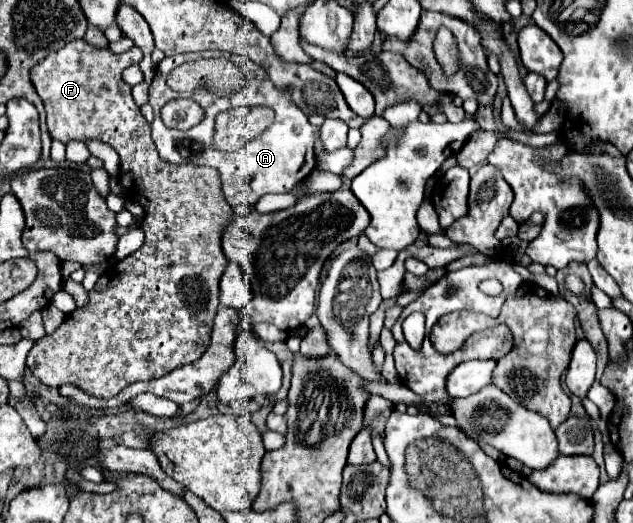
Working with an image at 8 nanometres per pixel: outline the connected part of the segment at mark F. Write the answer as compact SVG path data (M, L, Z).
M77 39L51 53L45 61L31 69L33 87L47 111L51 139L65 145L69 141L89 139L111 143L111 147L121 157L117 179L123 187L125 199L141 205L145 213L141 225L145 231L143 247L123 261L113 263L89 291L89 303L67 315L61 327L53 335L39 339L27 355L27 367L41 383L49 387L73 383L95 397L113 397L135 381L163 377L167 371L201 357L209 345L213 317L219 305L219 277L227 267L227 257L221 253L221 235L223 229L237 217L221 193L215 169L171 165L159 159L151 141L151 127L135 105L131 87L121 79L121 71L139 63L141 57L143 55L139 47L133 47L121 55L113 55L109 49L95 49L83 39Z

